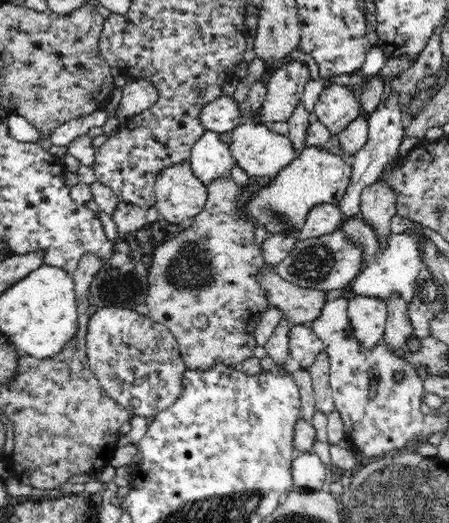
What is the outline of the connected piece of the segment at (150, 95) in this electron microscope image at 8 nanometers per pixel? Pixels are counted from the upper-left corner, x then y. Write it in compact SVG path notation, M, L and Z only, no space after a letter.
M147 79L128 80L123 88L123 98L119 106L117 117L129 120L133 115L152 108L159 99L157 88Z

